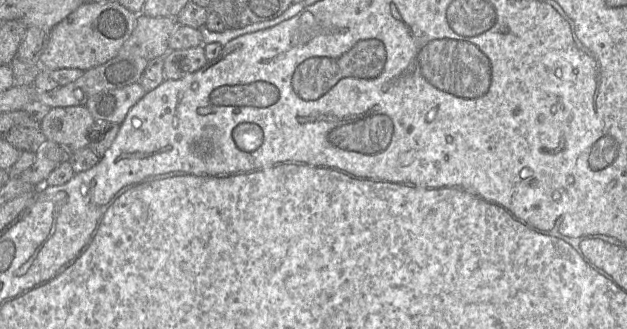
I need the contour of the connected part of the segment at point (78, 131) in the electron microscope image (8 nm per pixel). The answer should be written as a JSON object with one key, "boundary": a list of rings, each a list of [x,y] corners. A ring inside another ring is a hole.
{"boundary":[[[85,106],[53,107],[40,125],[47,141],[74,152],[90,144],[88,133],[95,120]]]}

